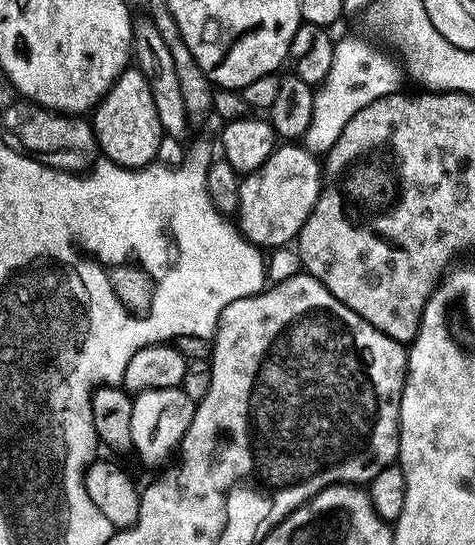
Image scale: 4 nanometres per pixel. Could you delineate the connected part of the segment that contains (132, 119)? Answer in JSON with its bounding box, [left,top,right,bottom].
[92,67,164,169]

